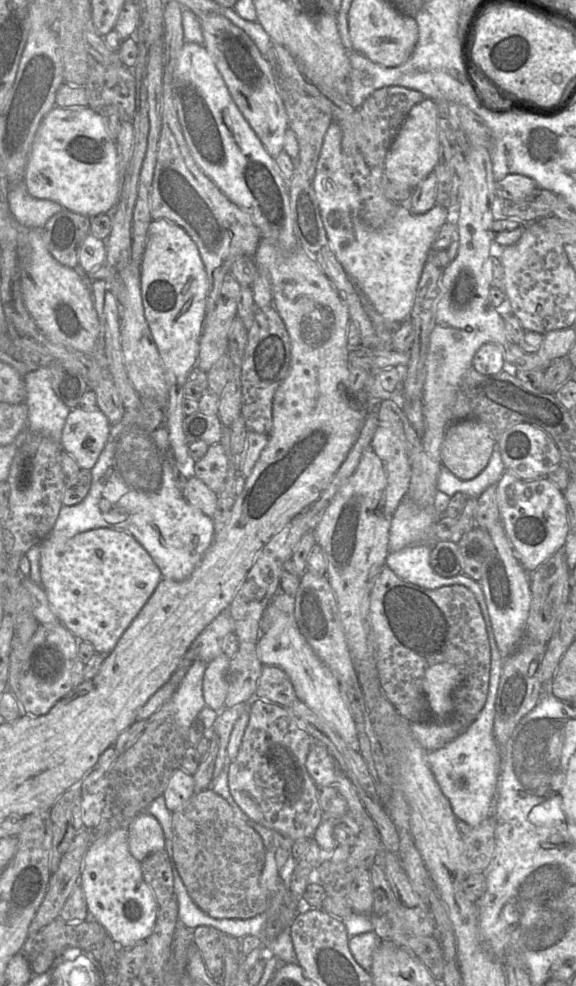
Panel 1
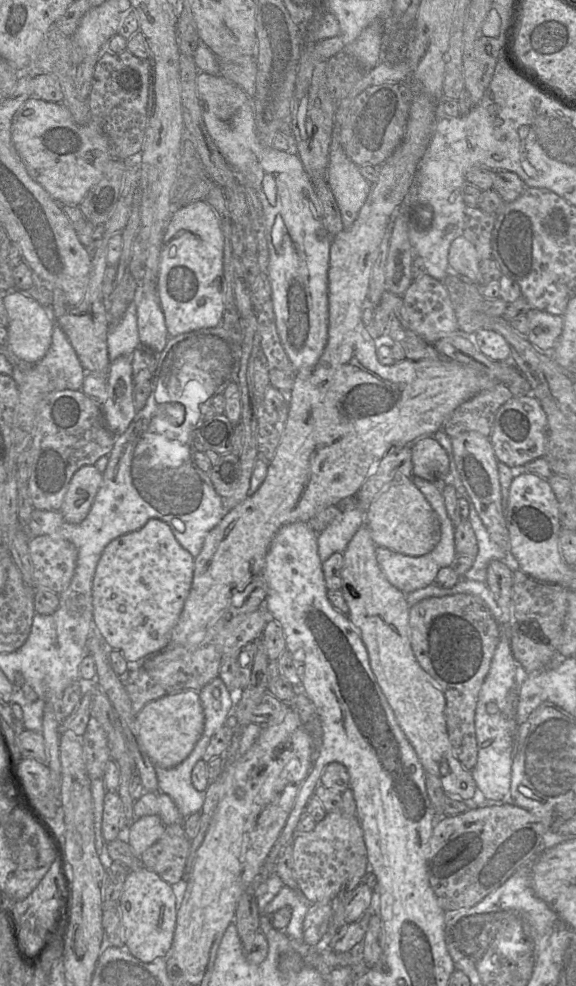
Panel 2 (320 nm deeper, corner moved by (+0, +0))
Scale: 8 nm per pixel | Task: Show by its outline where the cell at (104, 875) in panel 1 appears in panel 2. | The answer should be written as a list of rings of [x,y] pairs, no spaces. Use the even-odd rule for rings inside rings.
[[[142,867],[127,875],[118,901],[125,948],[144,963],[166,957],[171,949],[177,920],[176,896],[172,886],[158,874]]]

